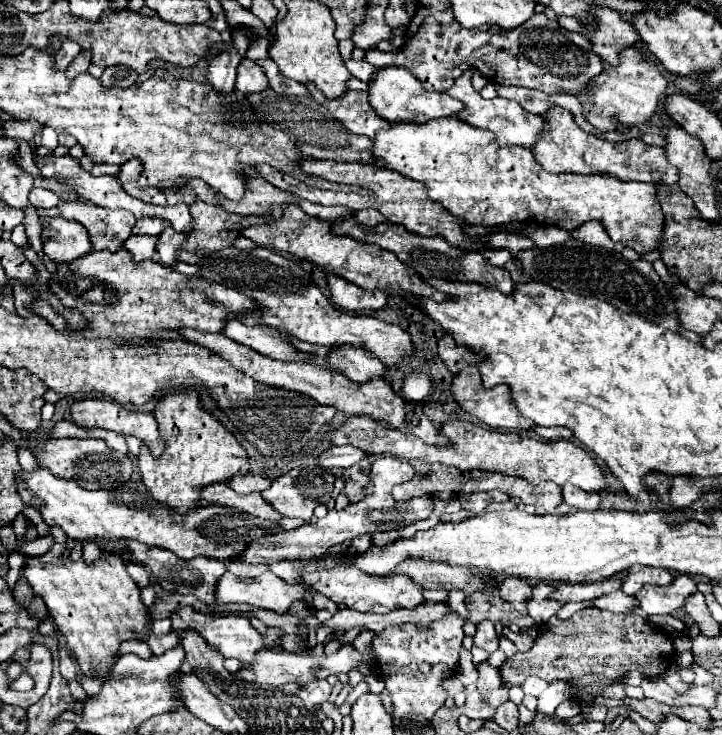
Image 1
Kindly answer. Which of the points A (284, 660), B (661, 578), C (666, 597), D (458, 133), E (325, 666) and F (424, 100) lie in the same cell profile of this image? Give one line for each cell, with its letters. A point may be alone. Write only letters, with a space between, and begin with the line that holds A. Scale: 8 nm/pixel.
A E
B
C
D
F

